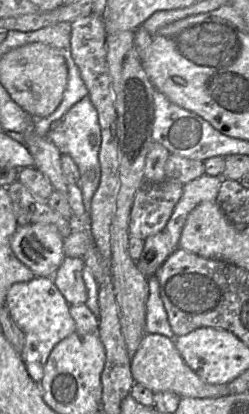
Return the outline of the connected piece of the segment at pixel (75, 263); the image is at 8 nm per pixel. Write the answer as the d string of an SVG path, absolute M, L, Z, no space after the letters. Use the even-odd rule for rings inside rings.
M65 257L53 281L69 305L85 304L88 292L83 280L83 258Z

